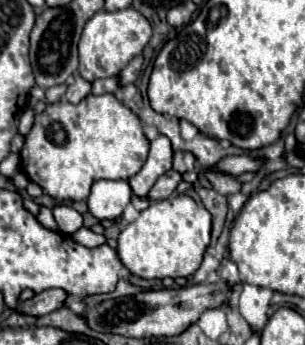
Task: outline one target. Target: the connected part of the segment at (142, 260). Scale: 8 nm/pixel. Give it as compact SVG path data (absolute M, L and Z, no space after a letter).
M188 195L154 201L140 217L126 225L118 237L118 259L122 265L142 279L190 277L202 263L204 251L211 241L212 216L204 205Z

